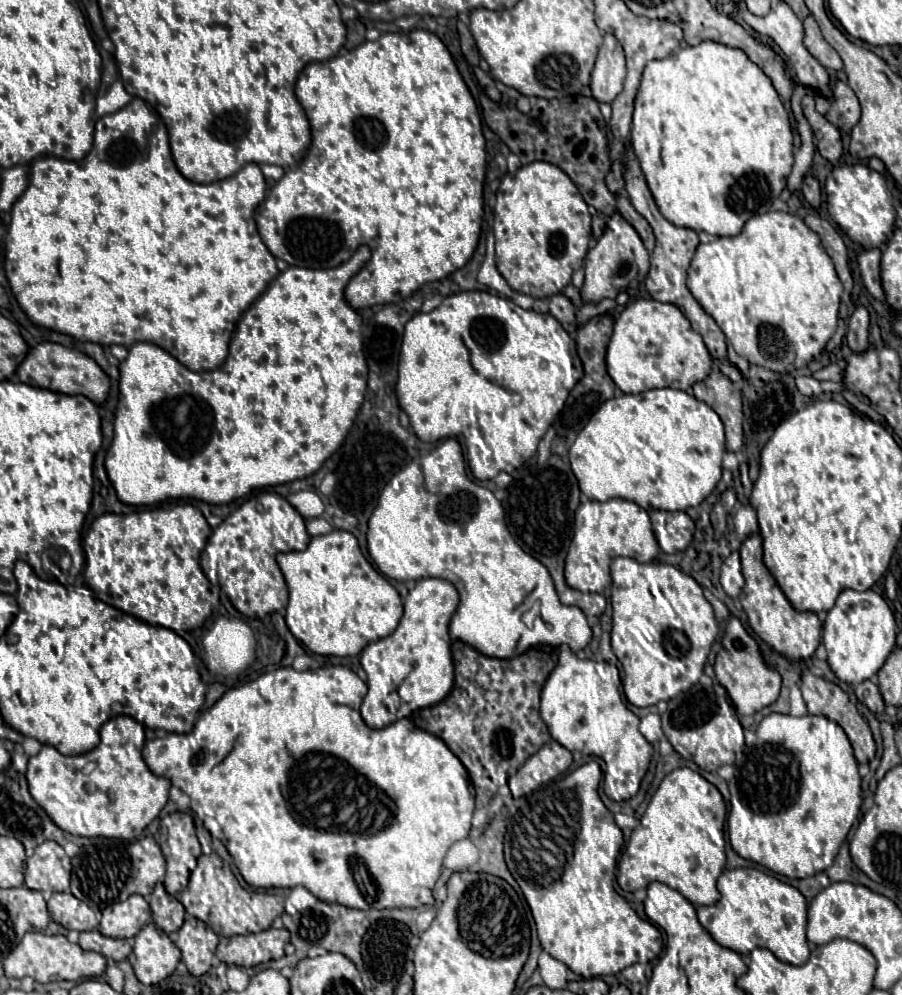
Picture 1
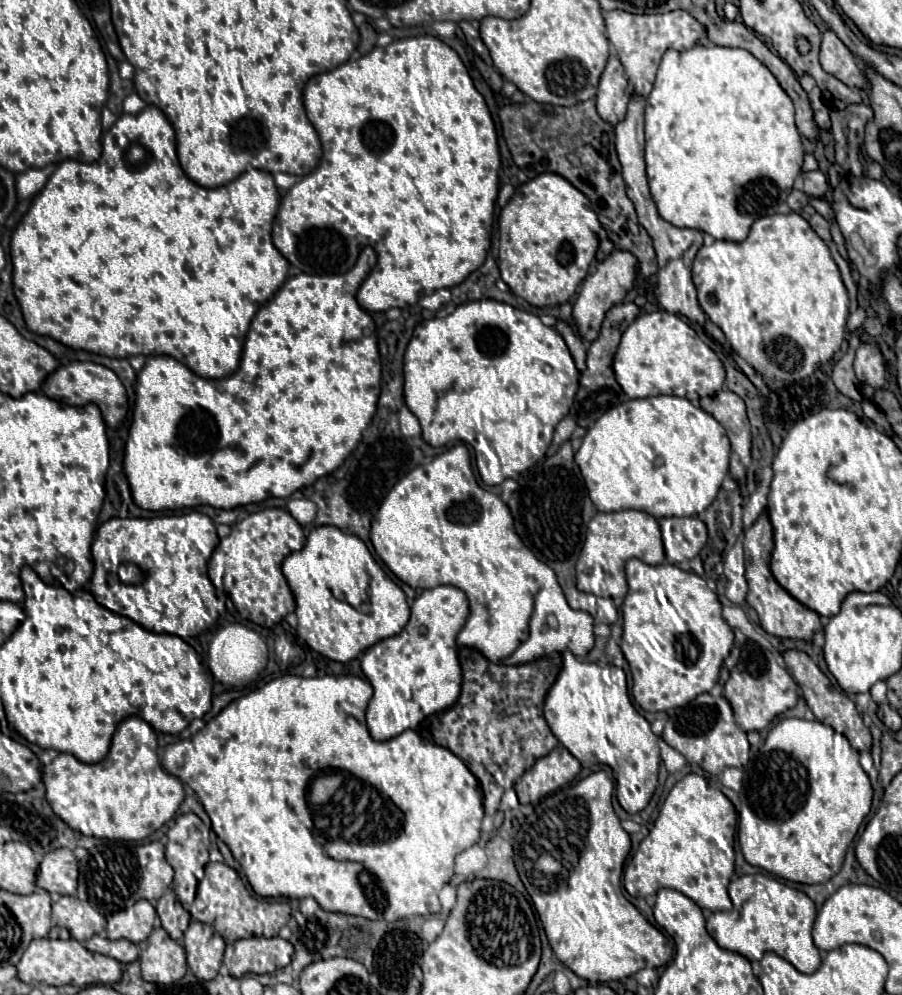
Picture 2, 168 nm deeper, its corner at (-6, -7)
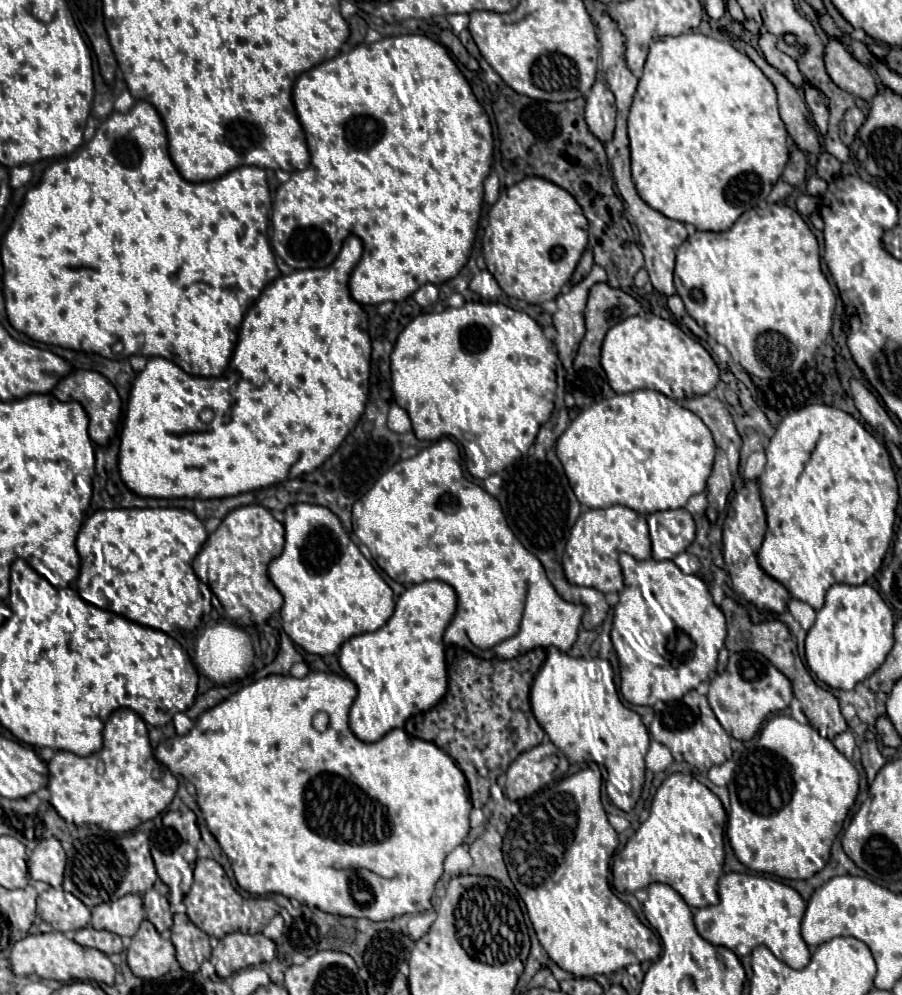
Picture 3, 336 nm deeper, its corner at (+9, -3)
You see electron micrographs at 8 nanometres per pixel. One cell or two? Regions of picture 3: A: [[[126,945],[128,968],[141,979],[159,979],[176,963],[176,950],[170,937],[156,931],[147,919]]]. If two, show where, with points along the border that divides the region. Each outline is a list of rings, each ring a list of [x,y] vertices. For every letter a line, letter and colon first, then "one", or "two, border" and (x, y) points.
A: one

